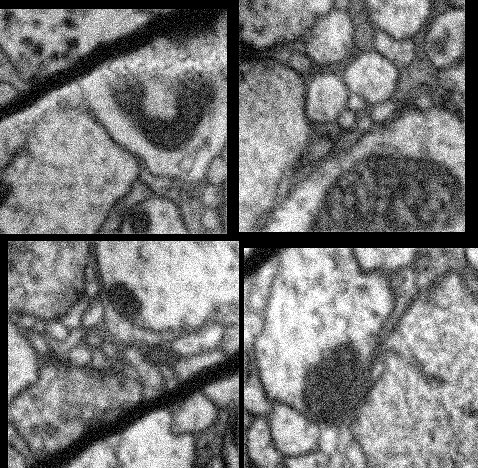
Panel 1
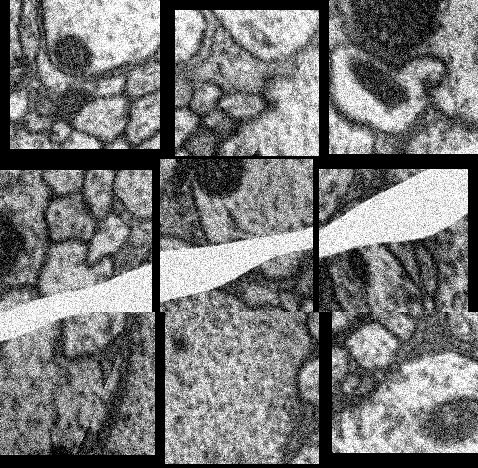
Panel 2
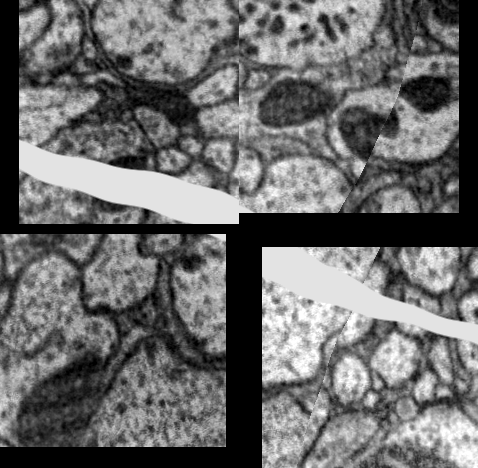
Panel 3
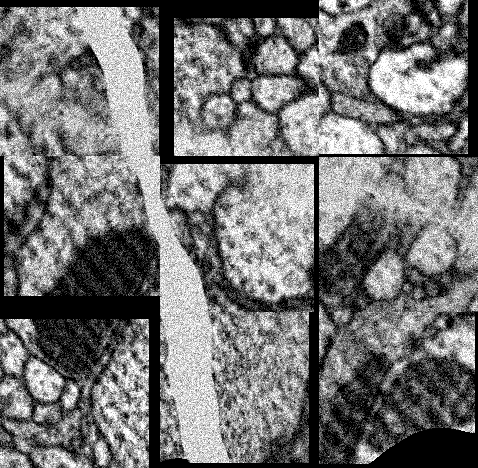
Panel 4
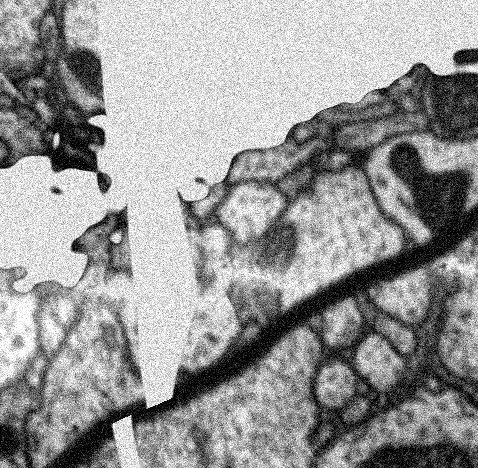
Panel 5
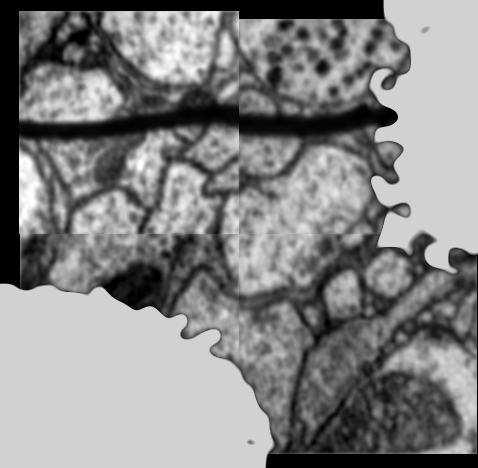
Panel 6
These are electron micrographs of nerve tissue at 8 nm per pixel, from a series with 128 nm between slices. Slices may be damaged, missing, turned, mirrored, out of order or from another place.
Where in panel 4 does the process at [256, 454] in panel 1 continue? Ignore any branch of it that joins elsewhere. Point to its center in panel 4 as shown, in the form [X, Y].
[13, 353]

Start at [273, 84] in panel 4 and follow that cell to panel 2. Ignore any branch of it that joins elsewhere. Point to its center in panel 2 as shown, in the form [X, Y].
[98, 189]

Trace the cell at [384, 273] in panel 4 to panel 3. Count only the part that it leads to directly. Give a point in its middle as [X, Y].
[351, 377]

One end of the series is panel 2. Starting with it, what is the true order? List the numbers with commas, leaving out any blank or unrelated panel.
2, 5, 1, 3, 6, 4

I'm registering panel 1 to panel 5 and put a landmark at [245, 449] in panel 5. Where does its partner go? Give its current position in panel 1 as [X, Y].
[475, 404]

